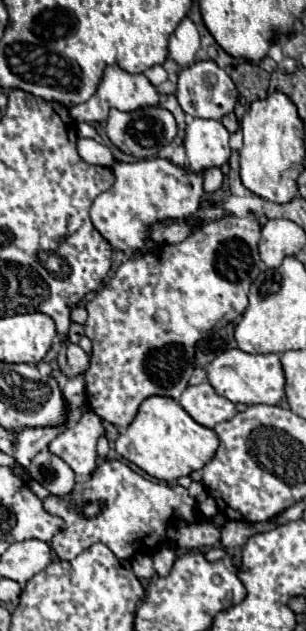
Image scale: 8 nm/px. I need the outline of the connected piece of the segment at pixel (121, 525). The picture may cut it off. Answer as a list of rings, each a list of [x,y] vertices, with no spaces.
[[[105,460],[97,466],[93,476],[85,482],[77,482],[75,488],[67,496],[47,496],[43,500],[45,512],[59,516],[63,520],[63,528],[51,538],[51,548],[61,560],[73,560],[83,548],[91,544],[103,542],[117,558],[133,558],[135,554],[155,554],[161,544],[169,544],[173,548],[197,550],[197,548],[213,548],[221,538],[221,526],[215,526],[213,520],[203,520],[201,514],[197,518],[197,502],[187,494],[185,488],[169,486],[163,482],[153,482],[137,472],[133,472],[127,464],[119,460]]]

